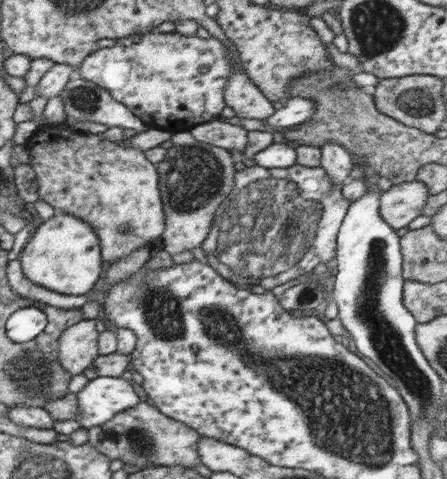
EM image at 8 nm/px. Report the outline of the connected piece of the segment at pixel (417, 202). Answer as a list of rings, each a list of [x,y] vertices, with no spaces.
[[[417,181],[392,185],[388,191],[380,193],[380,216],[391,226],[394,231],[407,227],[414,218],[422,214],[424,203],[429,197],[426,184]]]

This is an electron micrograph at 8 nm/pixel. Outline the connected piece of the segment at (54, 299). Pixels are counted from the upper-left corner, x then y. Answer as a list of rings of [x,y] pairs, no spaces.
[[[15,259],[8,264],[8,281],[10,288],[13,289],[18,296],[26,297],[59,309],[70,310],[80,309],[87,302],[86,296],[72,296],[52,292],[48,288],[36,286],[24,276],[19,259]]]

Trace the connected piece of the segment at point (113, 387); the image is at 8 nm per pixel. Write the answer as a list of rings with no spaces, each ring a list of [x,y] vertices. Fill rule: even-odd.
[[[100,376],[90,380],[80,392],[77,393],[78,411],[76,411],[76,421],[81,424],[81,428],[90,429],[108,423],[110,419],[115,418],[122,411],[136,407],[140,402],[138,394],[128,381],[110,376]]]

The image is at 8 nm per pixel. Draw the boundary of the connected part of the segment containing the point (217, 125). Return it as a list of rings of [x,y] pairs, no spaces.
[[[211,121],[200,124],[190,134],[202,143],[242,152],[247,144],[247,132],[241,126],[234,126],[228,122]]]

